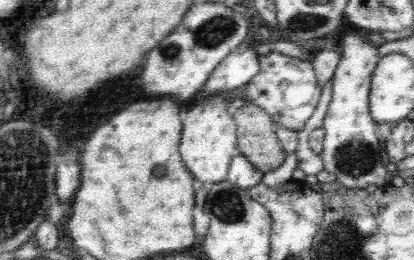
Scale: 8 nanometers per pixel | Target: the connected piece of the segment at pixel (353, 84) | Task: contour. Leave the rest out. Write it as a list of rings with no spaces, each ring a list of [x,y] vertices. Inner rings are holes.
[[[346,31],[337,39],[336,45],[341,49],[340,61],[332,77],[332,99],[321,126],[325,131],[321,152],[324,169],[348,189],[364,189],[368,185],[386,186],[391,183],[392,177],[384,166],[383,140],[369,109],[371,78],[380,56],[376,48],[354,31]]]

